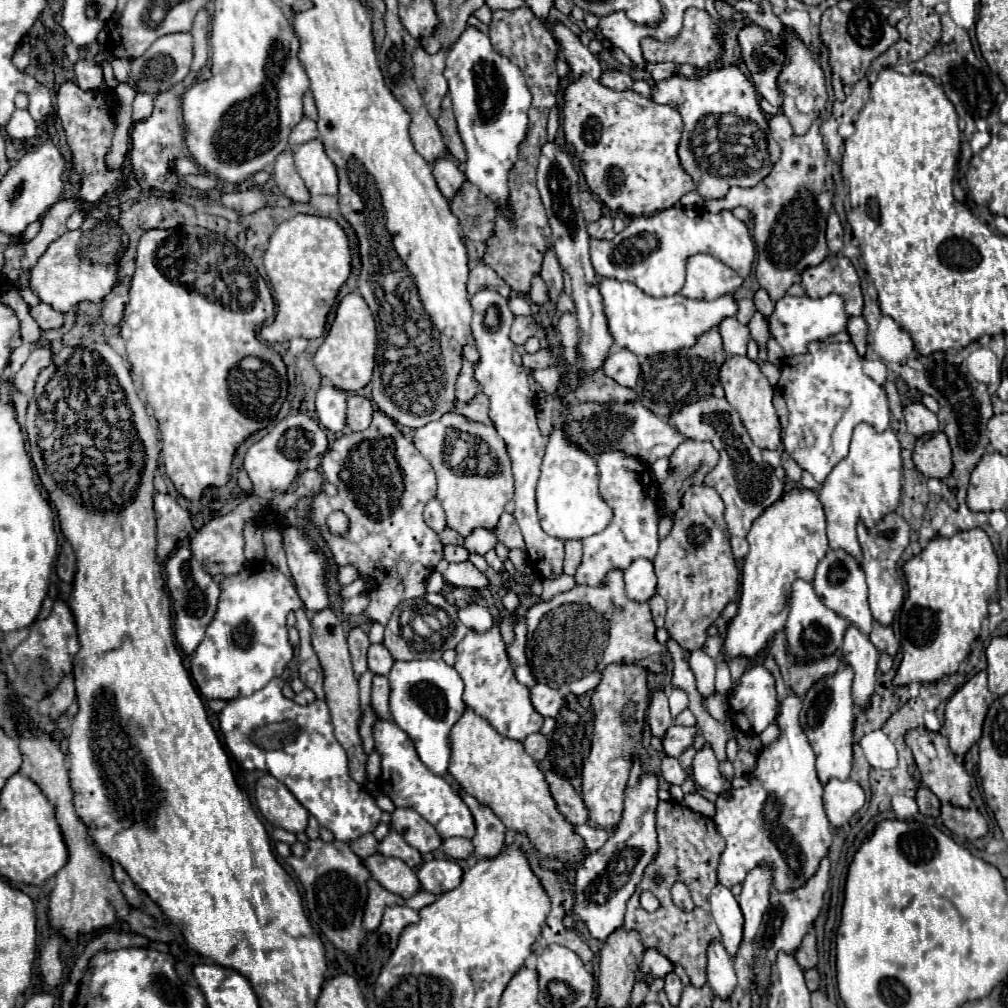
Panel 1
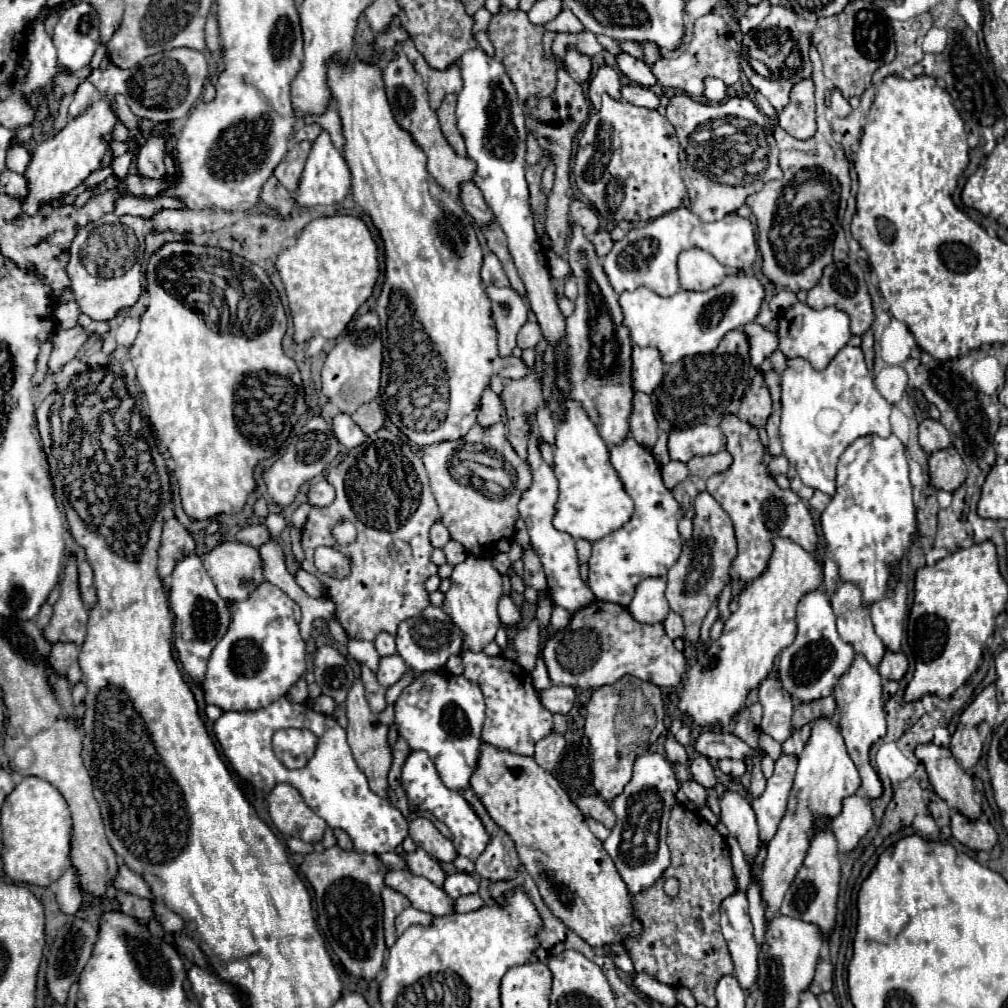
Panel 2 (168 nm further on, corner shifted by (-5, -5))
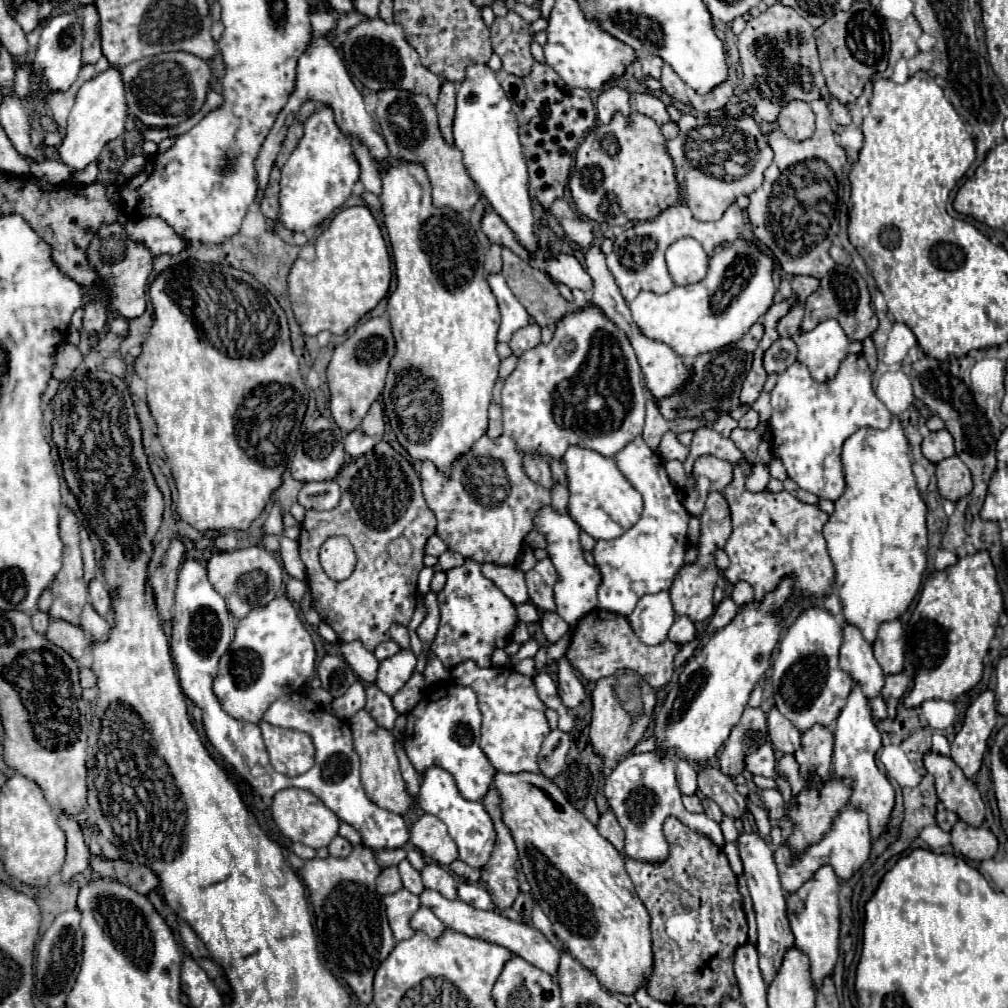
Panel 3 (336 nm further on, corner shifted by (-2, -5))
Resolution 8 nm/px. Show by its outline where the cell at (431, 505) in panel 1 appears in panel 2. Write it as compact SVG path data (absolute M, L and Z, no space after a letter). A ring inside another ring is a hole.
M440 521L432 527L432 531L430 531L430 541L432 541L434 547L444 547L444 545L450 541L450 533L448 533L448 529L446 529Z

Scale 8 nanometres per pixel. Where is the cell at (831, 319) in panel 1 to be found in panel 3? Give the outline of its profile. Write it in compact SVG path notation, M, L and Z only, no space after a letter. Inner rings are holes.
M827 319L811 331L797 333L793 339L799 349L797 361L803 363L817 381L831 379L849 353L849 339L837 319Z

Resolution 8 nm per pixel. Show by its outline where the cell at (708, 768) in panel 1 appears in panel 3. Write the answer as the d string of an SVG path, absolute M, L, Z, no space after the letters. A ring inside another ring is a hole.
M741 831L737 839L739 857L743 861L743 875L747 879L747 887L753 901L753 911L757 919L757 953L759 953L759 967L765 977L765 983L773 979L777 973L777 965L781 965L781 957L787 947L791 947L793 933L789 929L789 921L785 917L785 893L779 883L777 865L773 861L773 849L763 841L763 837L755 831Z

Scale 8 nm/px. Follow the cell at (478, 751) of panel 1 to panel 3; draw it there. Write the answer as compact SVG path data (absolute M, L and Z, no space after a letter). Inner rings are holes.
M497 771L491 787L499 791L501 817L517 845L521 871L531 885L535 901L541 905L543 913L553 923L555 935L565 943L569 953L601 981L605 989L633 995L645 983L645 977L651 973L653 953L649 915L633 889L633 881L625 871L625 861L621 853L599 835L599 831L583 817L583 813L575 809L561 793L561 789L545 775L529 771Z

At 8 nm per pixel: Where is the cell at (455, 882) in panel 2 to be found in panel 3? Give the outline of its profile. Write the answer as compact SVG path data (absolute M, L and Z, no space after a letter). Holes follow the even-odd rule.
M463 881L457 885L457 897L477 909L493 909L493 901L491 901L491 895L489 891L479 885L479 883L469 883L469 881Z

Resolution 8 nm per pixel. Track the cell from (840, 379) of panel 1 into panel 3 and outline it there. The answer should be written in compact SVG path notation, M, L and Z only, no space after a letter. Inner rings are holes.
M849 353L843 363L837 369L837 375L829 381L815 381L807 367L795 361L789 365L781 375L771 391L771 431L773 431L773 453L783 461L787 475L805 491L815 493L817 497L831 499L835 501L841 497L845 489L845 479L843 479L843 469L841 469L841 447L849 435L853 435L861 427L871 427L871 429L887 429L891 425L891 411L877 399L873 385L871 385L871 371L867 367L867 361L863 355L853 355Z

